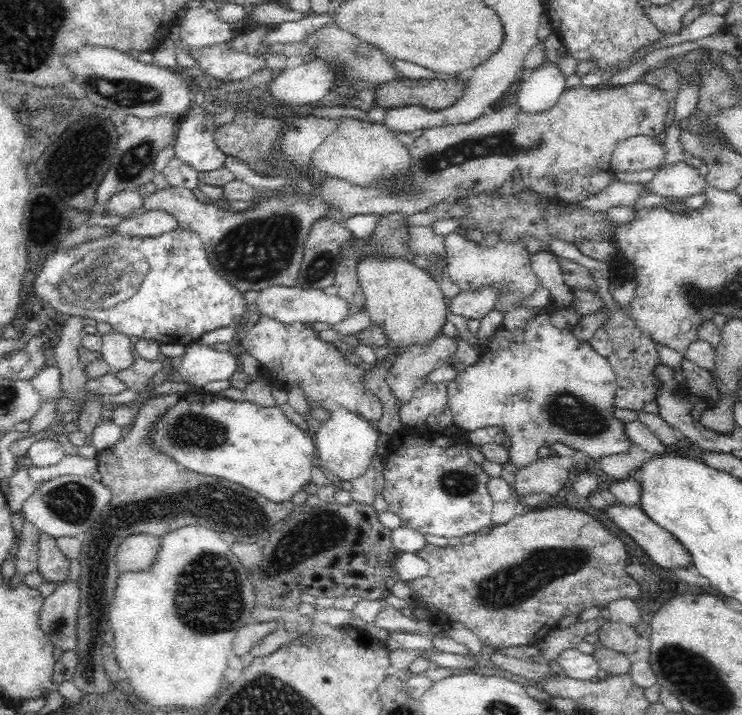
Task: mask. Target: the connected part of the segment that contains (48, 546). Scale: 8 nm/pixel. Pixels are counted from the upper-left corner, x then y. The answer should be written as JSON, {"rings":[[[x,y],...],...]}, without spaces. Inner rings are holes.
{"rings":[[[41,532],[39,537],[38,568],[44,582],[64,581],[69,572],[70,560],[60,552],[56,539]]]}

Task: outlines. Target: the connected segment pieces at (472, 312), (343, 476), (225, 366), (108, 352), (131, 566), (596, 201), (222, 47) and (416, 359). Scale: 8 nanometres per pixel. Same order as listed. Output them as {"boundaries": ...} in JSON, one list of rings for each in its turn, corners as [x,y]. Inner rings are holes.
{"boundaries":[[[[483,287],[476,291],[461,291],[452,298],[447,311],[463,318],[481,318],[495,307],[496,301],[506,292],[506,289]]],[[[339,405],[334,408],[330,418],[320,426],[320,430],[313,438],[317,450],[317,465],[324,470],[335,481],[349,481],[361,478],[368,472],[372,459],[376,454],[376,440],[378,440],[378,429],[372,428],[365,417],[350,412],[348,408]]],[[[194,342],[185,345],[184,354],[180,360],[176,362],[179,367],[179,373],[193,386],[204,386],[208,382],[216,382],[216,380],[228,380],[234,371],[240,370],[240,360],[237,353],[233,351],[218,351],[214,347],[204,345],[201,342]]],[[[117,330],[101,337],[101,357],[109,364],[112,372],[123,371],[135,361],[137,355],[132,347],[133,338]]],[[[139,533],[128,536],[117,549],[115,561],[118,570],[123,571],[145,571],[153,566],[157,560],[158,550],[162,548],[161,538],[152,534]]],[[[611,180],[606,188],[601,189],[596,195],[584,197],[578,203],[582,209],[602,212],[615,206],[629,206],[636,204],[636,200],[642,194],[648,194],[648,187],[640,183],[628,183],[623,181]]],[[[224,44],[210,45],[196,52],[197,66],[218,80],[240,80],[244,82],[254,73],[261,71],[264,60],[234,52]]],[[[443,334],[434,337],[432,342],[425,346],[408,346],[408,350],[405,350],[387,370],[385,381],[394,398],[399,400],[401,405],[408,404],[412,400],[414,390],[424,384],[428,374],[434,372],[436,368],[446,365],[456,351],[457,344],[455,340]]]]}

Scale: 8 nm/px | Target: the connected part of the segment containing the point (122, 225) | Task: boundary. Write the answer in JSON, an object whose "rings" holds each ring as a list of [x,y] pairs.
{"rings":[[[162,210],[146,211],[133,218],[123,219],[113,226],[113,232],[140,238],[154,238],[178,228],[177,220]]]}

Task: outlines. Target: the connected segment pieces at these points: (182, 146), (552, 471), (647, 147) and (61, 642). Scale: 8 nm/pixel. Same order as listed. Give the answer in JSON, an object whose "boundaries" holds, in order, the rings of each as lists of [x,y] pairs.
{"boundaries":[[[[193,110],[185,117],[174,146],[174,156],[196,172],[210,172],[224,166],[226,155],[216,147],[214,113]]],[[[551,453],[550,457],[538,458],[526,468],[517,470],[514,490],[520,500],[523,501],[526,496],[531,494],[549,496],[563,489],[572,470],[563,470],[561,466],[558,466],[559,457]]],[[[632,136],[620,140],[611,154],[612,172],[642,172],[648,168],[658,168],[666,156],[666,148],[655,138]]],[[[66,581],[43,601],[38,628],[63,652],[75,650],[78,611],[80,608],[79,581]]]]}

